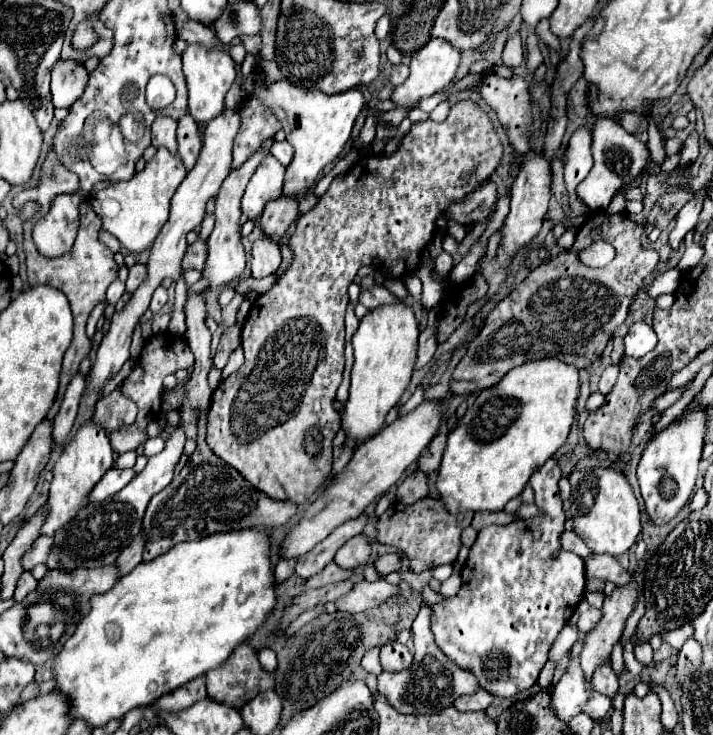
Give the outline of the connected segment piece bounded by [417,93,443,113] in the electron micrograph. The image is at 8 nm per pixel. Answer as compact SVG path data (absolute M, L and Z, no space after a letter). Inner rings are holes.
M435 93L435 95L431 95L431 97L427 97L427 99L423 99L423 101L419 101L419 105L417 105L417 109L421 109L421 111L427 111L427 113L431 113L439 103L443 101L443 95L441 93Z

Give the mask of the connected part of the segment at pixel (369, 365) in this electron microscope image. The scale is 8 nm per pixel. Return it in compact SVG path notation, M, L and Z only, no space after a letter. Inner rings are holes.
M405 301L371 309L361 319L361 325L353 337L355 363L351 369L349 401L345 403L341 415L341 425L347 437L355 437L357 443L363 443L363 439L373 437L383 427L389 409L399 401L413 375L417 337L419 323L411 305Z

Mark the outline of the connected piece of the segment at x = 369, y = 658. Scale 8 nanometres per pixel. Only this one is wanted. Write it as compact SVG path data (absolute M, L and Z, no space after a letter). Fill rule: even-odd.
M379 647L375 649L369 649L363 659L361 659L361 665L365 671L373 673L373 675L379 675L381 673L381 663L379 663Z

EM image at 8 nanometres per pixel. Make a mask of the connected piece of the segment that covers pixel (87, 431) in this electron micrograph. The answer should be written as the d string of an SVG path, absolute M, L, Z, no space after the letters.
M93 419L81 425L77 435L69 445L65 445L61 457L57 459L53 467L53 481L49 489L49 501L47 501L47 517L39 529L41 535L53 535L59 527L63 527L67 521L71 521L79 509L87 505L87 495L91 487L109 471L113 465L113 449L109 445L107 433L101 425L97 425Z

